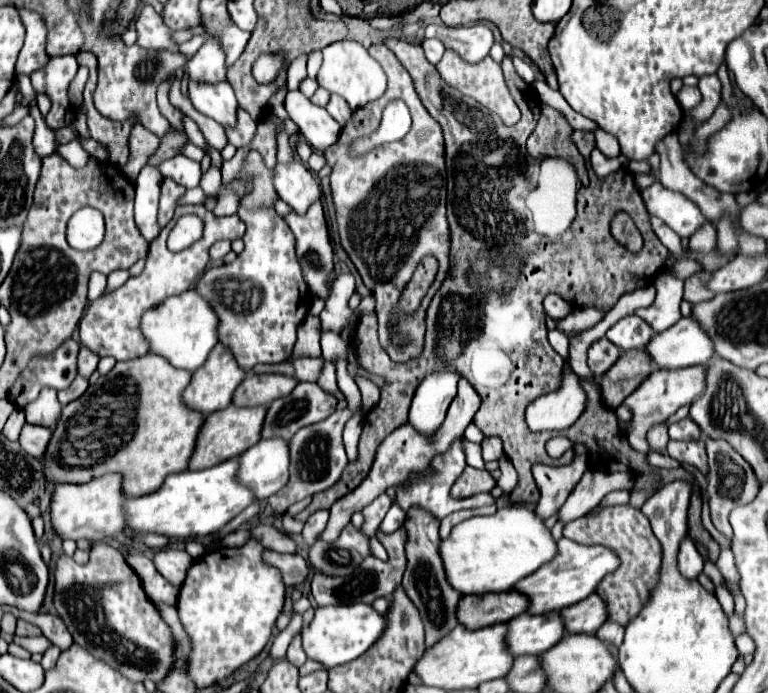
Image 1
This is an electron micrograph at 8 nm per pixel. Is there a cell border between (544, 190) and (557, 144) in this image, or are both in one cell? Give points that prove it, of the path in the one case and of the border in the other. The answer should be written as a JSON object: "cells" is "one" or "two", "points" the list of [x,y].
{"cells":"two","points":[[540,104],[540,117],[537,126],[526,142],[527,153],[532,159],[548,155],[549,157],[569,161],[575,167],[580,180]]}

